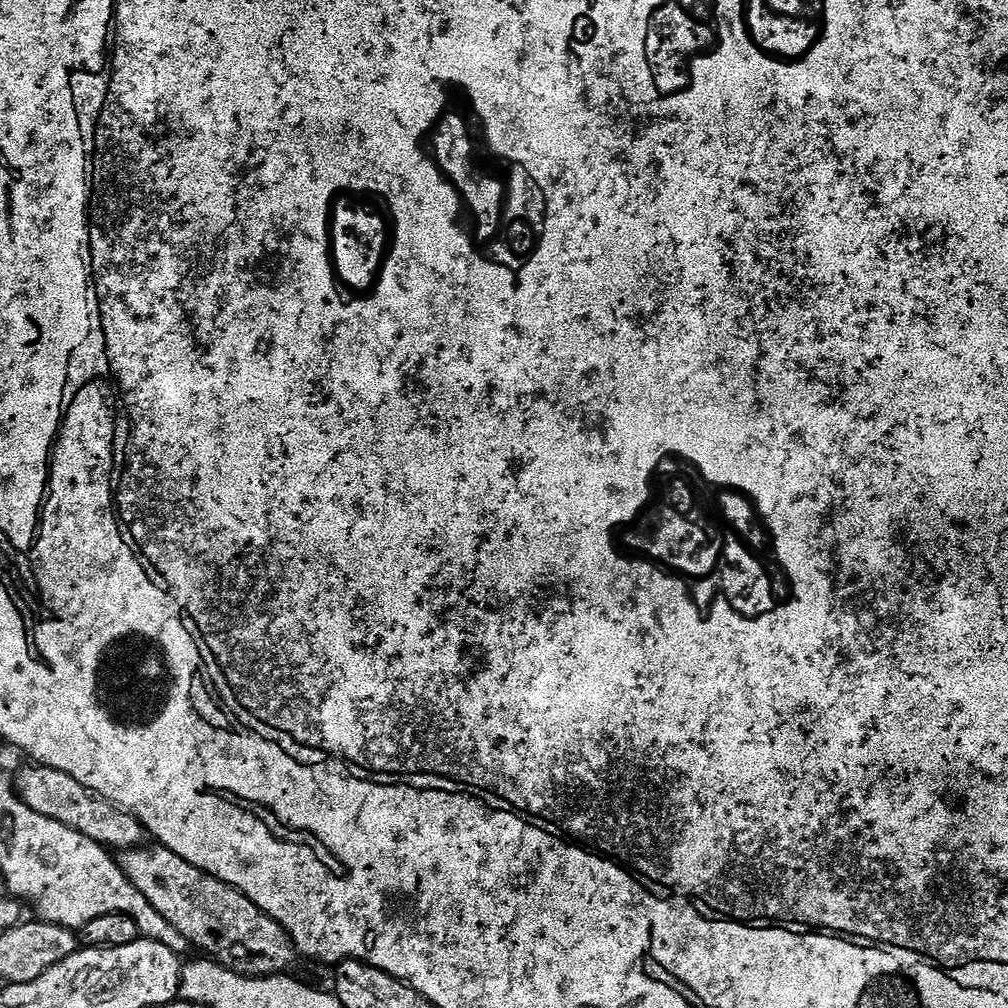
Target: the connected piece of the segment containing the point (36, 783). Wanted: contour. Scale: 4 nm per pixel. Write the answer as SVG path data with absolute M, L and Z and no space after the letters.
M28 766L14 776L14 787L17 796L26 806L30 806L38 814L50 818L54 822L62 822L62 826L70 826L70 830L78 830L86 838L104 845L109 850L123 850L143 845L146 840L146 829L140 825L125 808L111 804L94 790L82 786L82 782L74 782L70 774L62 774L62 770L43 766Z

